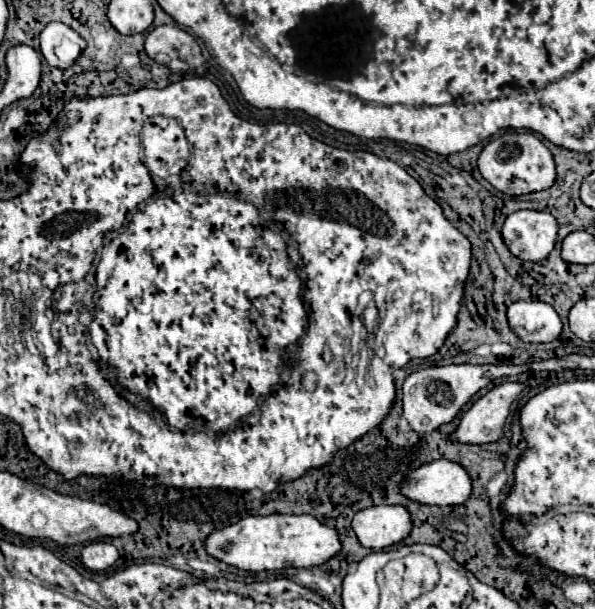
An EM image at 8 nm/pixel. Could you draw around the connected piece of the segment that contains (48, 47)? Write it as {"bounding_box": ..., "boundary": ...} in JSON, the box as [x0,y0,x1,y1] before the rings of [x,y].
{"bounding_box":[40,22,86,68],"boundary":[[[50,22],[40,32],[40,52],[50,66],[70,68],[86,48],[86,42],[70,26],[62,22]]]}

